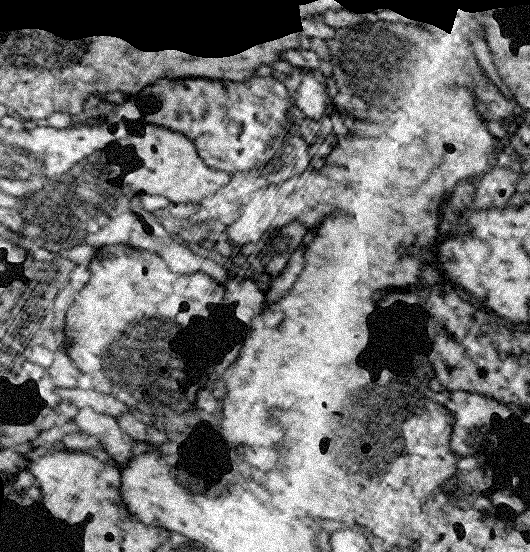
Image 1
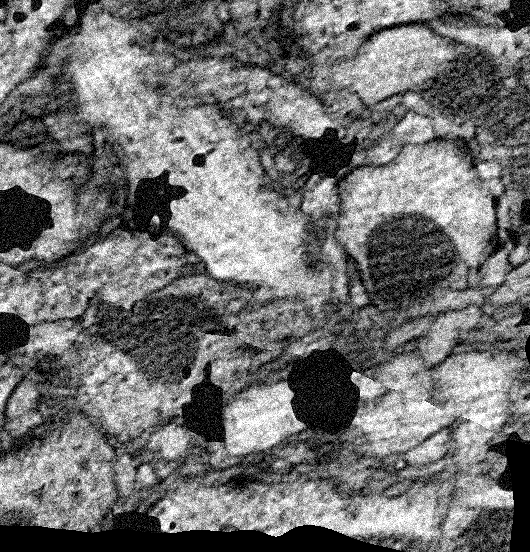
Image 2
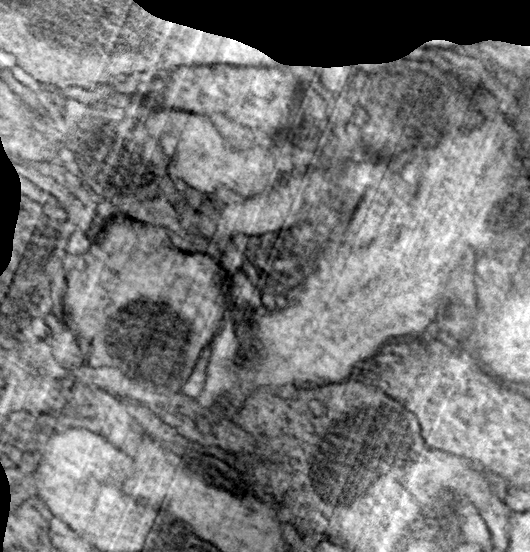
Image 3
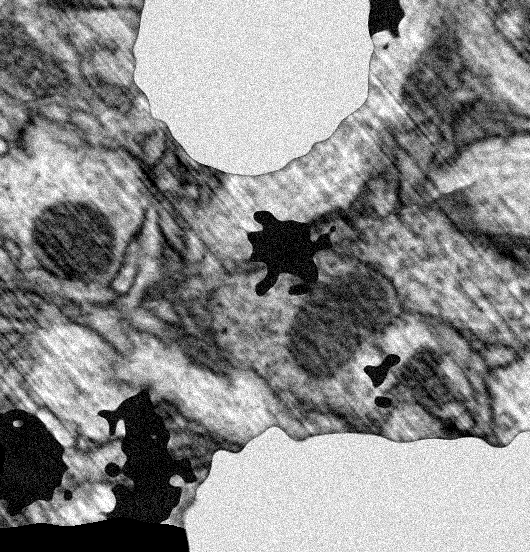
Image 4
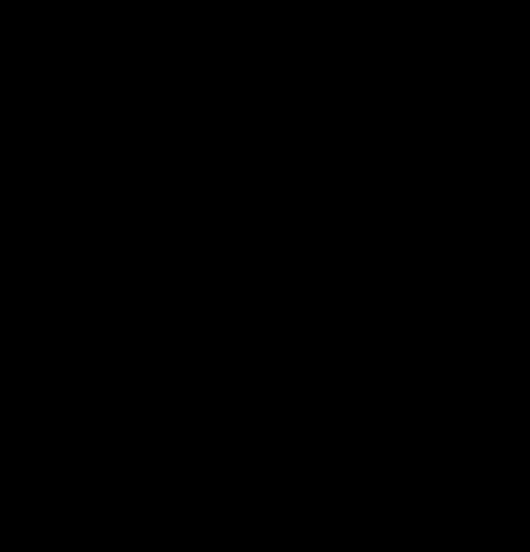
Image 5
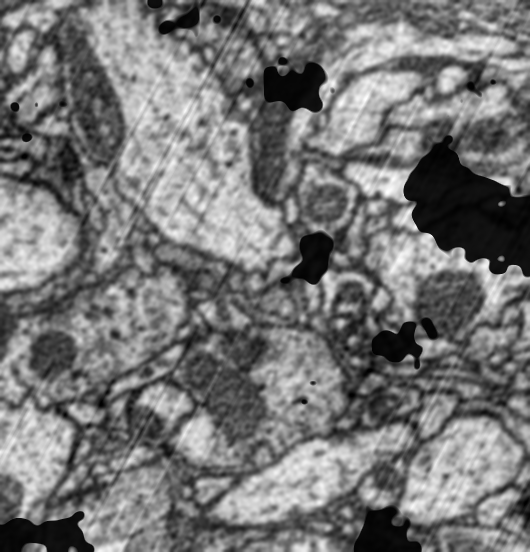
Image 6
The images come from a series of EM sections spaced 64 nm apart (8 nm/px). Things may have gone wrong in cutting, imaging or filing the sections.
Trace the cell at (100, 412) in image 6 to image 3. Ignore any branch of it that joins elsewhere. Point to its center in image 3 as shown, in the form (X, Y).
(520, 499)

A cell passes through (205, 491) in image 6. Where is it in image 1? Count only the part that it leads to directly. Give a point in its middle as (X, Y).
(349, 546)

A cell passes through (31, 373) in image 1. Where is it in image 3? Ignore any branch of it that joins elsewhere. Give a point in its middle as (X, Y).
(41, 350)

